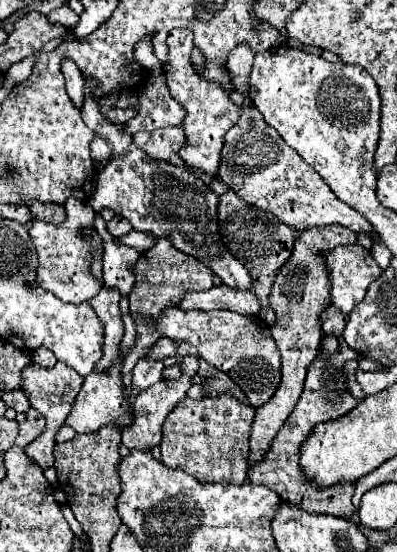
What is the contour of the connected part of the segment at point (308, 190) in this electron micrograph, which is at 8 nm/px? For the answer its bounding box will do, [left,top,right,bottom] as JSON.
[218,45,380,241]

